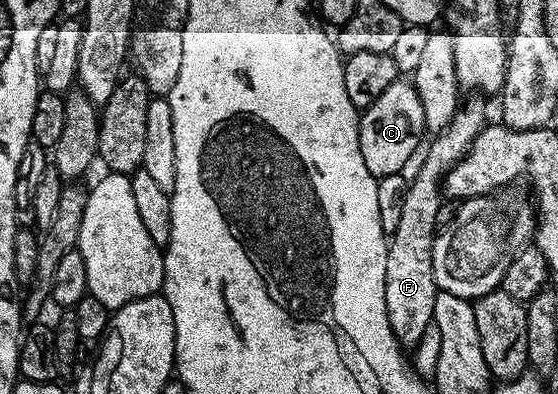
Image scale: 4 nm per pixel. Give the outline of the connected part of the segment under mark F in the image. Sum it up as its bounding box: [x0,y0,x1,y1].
[385,99,489,350]

